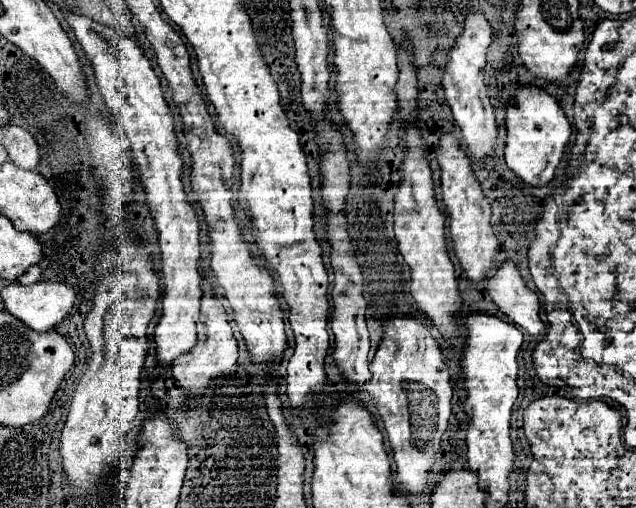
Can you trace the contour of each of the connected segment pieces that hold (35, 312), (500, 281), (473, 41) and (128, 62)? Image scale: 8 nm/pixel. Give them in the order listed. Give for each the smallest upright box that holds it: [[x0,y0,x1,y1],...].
[[1,282,75,332],[487,260,545,336],[441,12,497,164],[67,14,201,368]]

